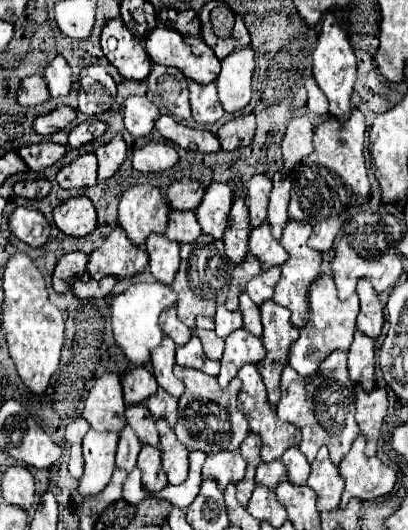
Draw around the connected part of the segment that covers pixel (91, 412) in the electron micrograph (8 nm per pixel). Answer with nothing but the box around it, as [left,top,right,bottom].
[83,373,127,431]

